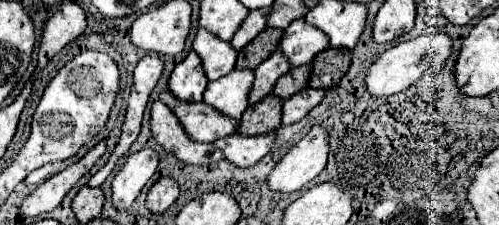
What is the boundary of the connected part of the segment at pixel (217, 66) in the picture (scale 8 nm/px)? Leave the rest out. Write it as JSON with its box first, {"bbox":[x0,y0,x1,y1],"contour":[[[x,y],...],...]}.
{"bbox":[192,29,236,81],"contour":[[[198,29],[192,47],[200,55],[206,77],[210,81],[224,77],[236,65],[236,51],[232,49],[232,45],[206,29]]]}

